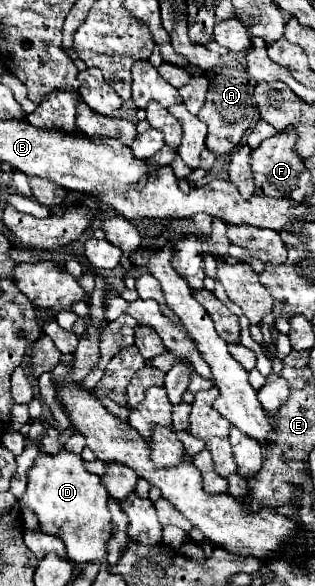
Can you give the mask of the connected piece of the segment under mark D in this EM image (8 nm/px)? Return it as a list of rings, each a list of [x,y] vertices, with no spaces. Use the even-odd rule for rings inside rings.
[[[62,449],[58,455],[38,455],[28,471],[28,487],[20,503],[32,507],[40,519],[40,531],[56,535],[66,545],[74,563],[98,563],[106,559],[106,543],[112,537],[108,493],[98,475],[84,469],[80,455]]]

